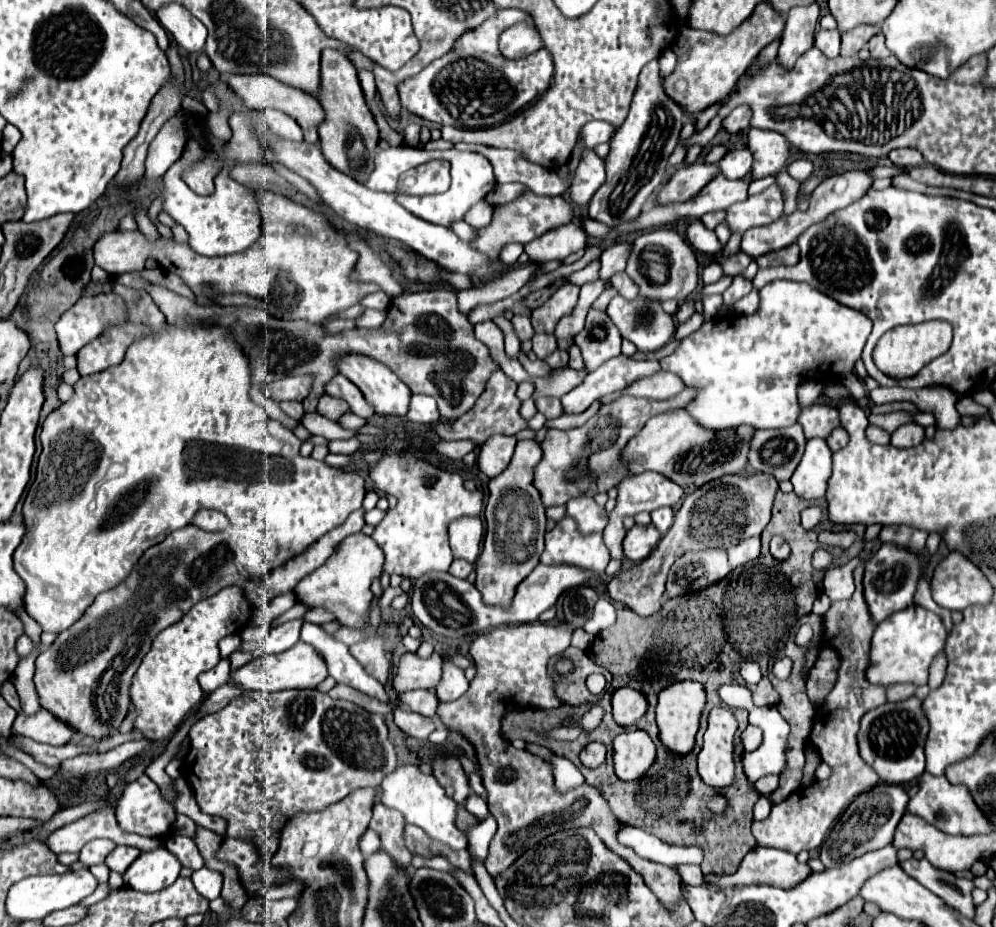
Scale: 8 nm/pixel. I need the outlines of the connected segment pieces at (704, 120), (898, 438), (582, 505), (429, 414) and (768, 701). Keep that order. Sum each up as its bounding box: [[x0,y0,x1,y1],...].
[[695,103,719,131],[893,423,925,449],[567,497,609,533],[407,395,441,423],[751,671,779,705]]

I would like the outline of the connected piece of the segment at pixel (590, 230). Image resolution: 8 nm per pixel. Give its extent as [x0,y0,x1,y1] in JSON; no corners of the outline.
[583,217,611,237]

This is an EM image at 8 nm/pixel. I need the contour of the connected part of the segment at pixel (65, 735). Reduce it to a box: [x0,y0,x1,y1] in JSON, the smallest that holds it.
[13,709,75,747]

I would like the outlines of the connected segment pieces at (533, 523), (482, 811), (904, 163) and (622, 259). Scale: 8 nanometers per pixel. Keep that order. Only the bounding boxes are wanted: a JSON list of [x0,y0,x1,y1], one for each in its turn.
[[475,439,545,609],[465,793,489,819],[889,149,925,167],[599,243,633,279]]

